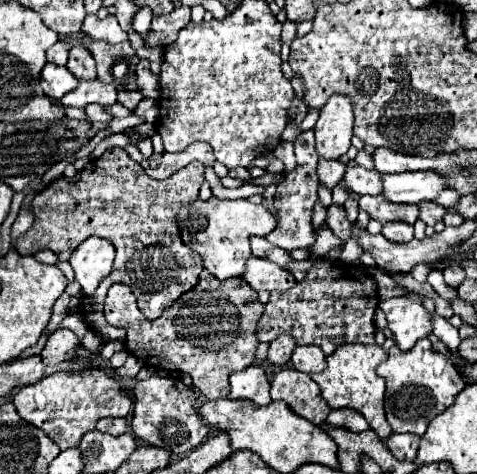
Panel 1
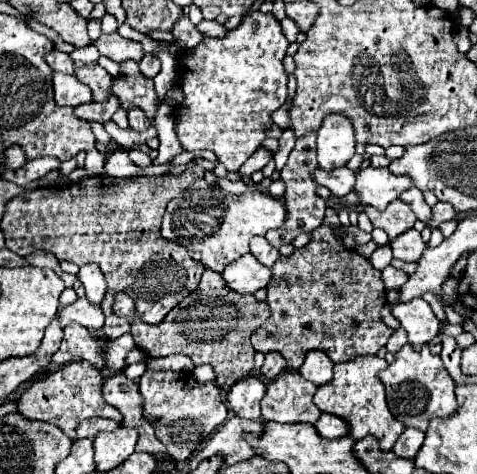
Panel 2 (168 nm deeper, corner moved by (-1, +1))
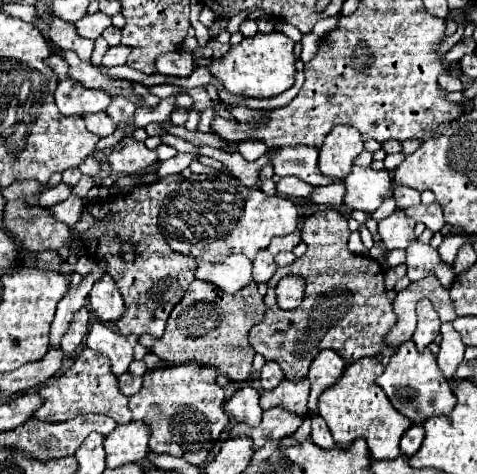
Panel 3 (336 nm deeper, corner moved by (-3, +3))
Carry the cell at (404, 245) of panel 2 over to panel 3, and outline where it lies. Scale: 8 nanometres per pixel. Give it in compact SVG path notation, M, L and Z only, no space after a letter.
M413 240L407 248L407 276L411 282L419 282L429 274L437 276L437 280L445 288L449 288L455 278L455 272L439 260L439 254L435 248Z

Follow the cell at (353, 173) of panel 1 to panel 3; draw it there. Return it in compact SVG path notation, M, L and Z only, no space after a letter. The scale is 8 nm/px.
M313 146L279 148L271 154L271 164L279 178L295 176L311 186L327 186L333 182L317 168L317 148Z

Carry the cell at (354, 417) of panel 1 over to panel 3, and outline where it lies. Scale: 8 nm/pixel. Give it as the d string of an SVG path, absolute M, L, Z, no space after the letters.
M311 416L311 420L313 420L313 432L311 432L313 444L317 444L319 448L325 448L325 450L333 448L335 442L333 442L333 436L331 436L325 420L321 416Z

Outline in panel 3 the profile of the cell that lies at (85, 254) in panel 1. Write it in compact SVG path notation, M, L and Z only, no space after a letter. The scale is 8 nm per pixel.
M109 274L99 278L89 296L91 308L101 322L117 322L125 314L125 302Z

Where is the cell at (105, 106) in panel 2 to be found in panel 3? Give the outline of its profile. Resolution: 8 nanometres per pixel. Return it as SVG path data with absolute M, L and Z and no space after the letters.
M99 112L99 114L89 114L89 116L83 116L89 132L97 134L97 136L109 136L115 132L115 124L113 120L105 114L105 112Z

